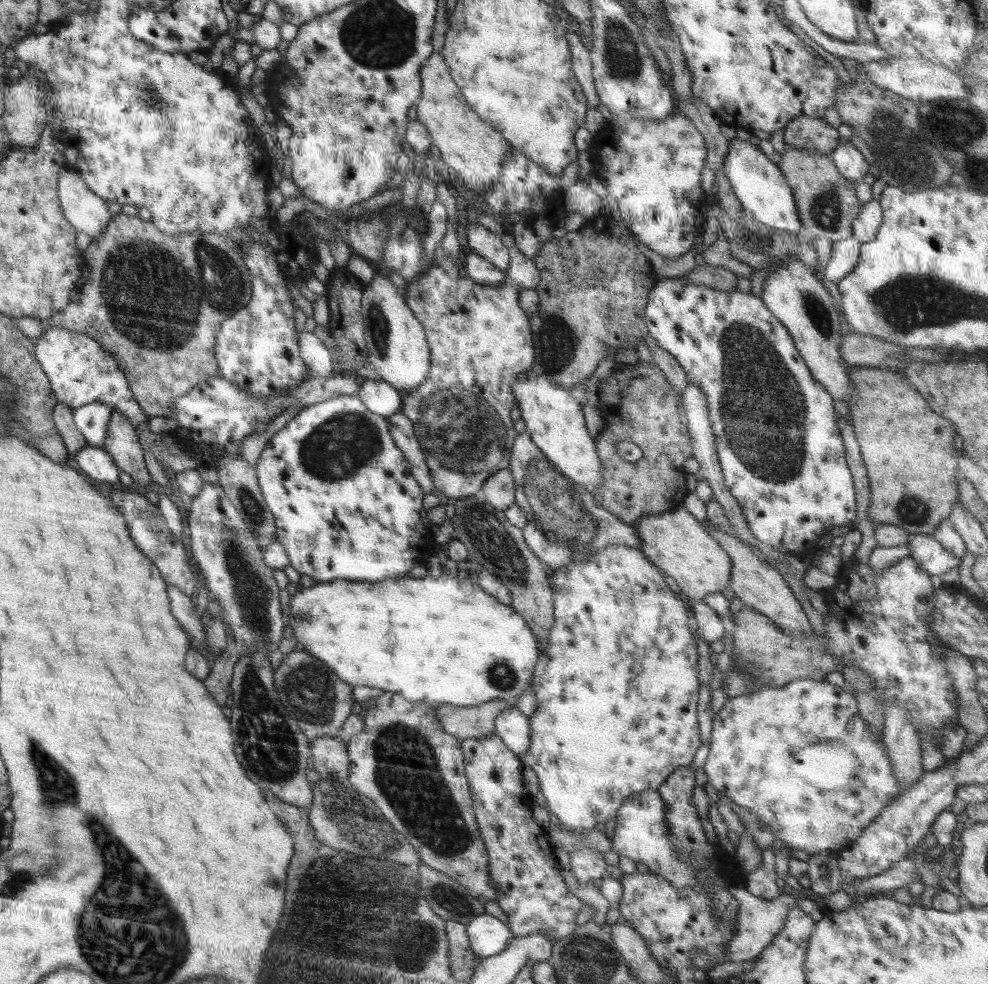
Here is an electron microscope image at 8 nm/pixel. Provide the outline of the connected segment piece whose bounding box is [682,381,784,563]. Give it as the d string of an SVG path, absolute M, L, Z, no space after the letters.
M688 381L688 385L686 385L684 392L682 392L682 400L683 407L685 408L688 434L690 434L690 438L692 438L692 456L699 462L700 474L702 474L702 478L704 478L703 480L708 482L710 494L714 495L716 502L718 502L718 504L724 509L724 514L726 515L726 518L728 518L728 521L730 521L730 525L732 525L733 536L736 536L736 538L745 542L745 544L750 543L750 545L754 545L756 550L762 551L762 553L766 555L766 562L769 562L769 560L775 560L778 561L778 563L784 561L782 560L782 555L784 555L784 553L754 538L754 534L750 532L750 528L748 528L748 524L746 524L746 520L742 514L742 508L738 506L736 499L730 494L729 488L724 482L723 472L720 468L720 463L718 462L715 446L716 435L714 435L714 431L712 431L712 421L710 421L710 413L708 413L708 403L706 403L706 395L704 395L704 391L702 391L696 383Z

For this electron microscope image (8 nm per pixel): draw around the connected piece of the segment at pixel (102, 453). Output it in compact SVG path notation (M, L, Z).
M87 444L76 452L74 461L88 478L96 482L119 483L119 468L103 446L92 447Z

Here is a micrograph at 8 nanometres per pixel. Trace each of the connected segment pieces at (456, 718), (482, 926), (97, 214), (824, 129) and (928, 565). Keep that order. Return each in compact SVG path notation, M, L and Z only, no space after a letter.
M492 700L474 707L437 706L435 716L444 732L459 739L487 737L494 733L496 716L511 703Z
M486 912L467 925L467 936L472 952L482 959L502 952L514 937L507 926Z
M74 170L62 174L58 190L61 208L69 224L91 240L98 239L111 222L108 202L96 197Z
M808 115L798 116L783 129L784 141L790 147L806 149L825 155L839 145L840 135L836 128L833 128L824 117L812 117Z
M913 535L909 540L910 543L910 558L914 559L922 570L930 573L931 575L940 575L944 574L944 572L948 572L948 570L952 570L952 568L956 568L960 566L962 559L960 557L956 557L950 553L950 551L946 550L939 542L934 538L933 535Z

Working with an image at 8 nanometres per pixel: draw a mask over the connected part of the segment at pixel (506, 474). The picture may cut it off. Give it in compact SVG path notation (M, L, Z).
M509 468L498 471L486 479L481 494L494 507L505 511L515 504L516 485Z

